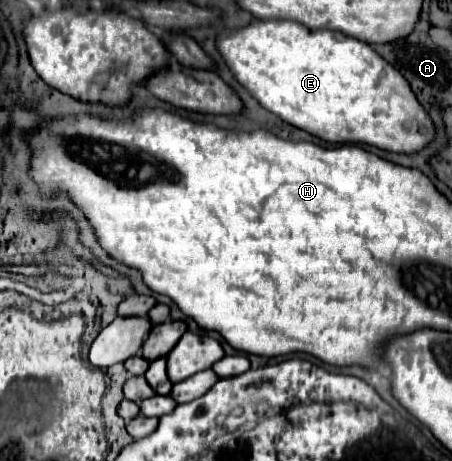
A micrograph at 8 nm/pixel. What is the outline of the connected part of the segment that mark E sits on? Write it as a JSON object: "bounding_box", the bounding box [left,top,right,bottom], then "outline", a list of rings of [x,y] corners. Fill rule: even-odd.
{"bounding_box":[218,21,436,155],"outline":[[[254,21],[238,31],[224,31],[218,37],[218,51],[226,59],[234,77],[286,123],[308,131],[328,143],[364,143],[390,153],[412,155],[424,149],[436,135],[434,121],[414,97],[410,83],[378,53],[354,37],[338,31],[310,31],[294,21]]]}

